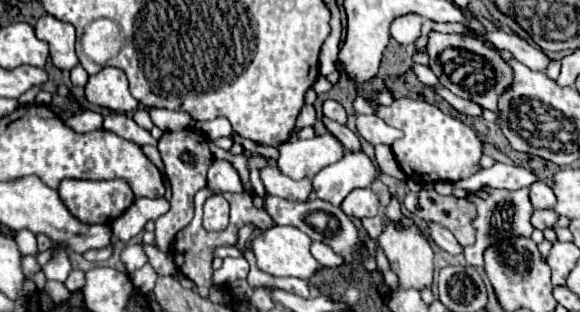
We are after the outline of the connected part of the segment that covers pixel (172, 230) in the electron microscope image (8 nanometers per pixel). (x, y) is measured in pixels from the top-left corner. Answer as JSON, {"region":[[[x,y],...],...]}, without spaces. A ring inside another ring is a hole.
{"region":[[[184,129],[178,133],[164,133],[158,141],[158,151],[162,155],[166,175],[172,185],[172,199],[170,199],[170,211],[156,219],[156,245],[160,251],[168,251],[176,233],[192,221],[192,215],[194,215],[192,199],[198,189],[206,187],[206,171],[212,165],[212,153],[208,149],[206,139],[194,129]]]}

